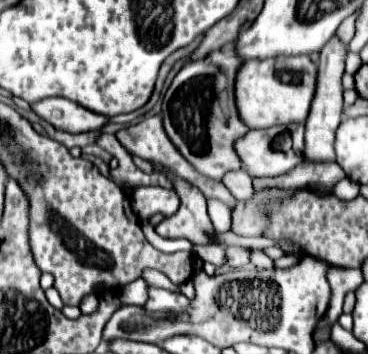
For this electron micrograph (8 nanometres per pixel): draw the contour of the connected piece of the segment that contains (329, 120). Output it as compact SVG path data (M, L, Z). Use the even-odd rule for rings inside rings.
M332 37L328 45L320 51L318 61L318 87L316 97L312 101L312 113L306 121L306 159L310 161L334 161L334 137L336 129L342 121L342 75L344 75L344 61L346 61L348 45L344 45L338 37Z

